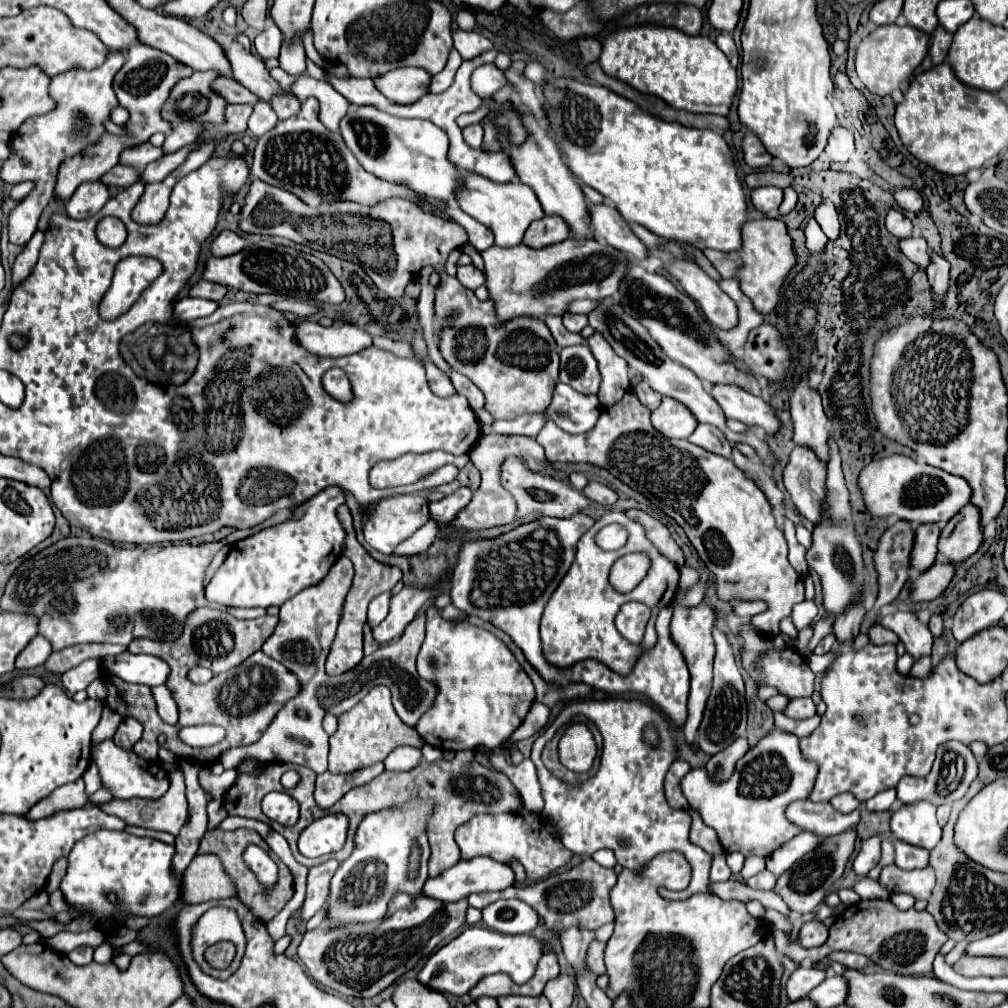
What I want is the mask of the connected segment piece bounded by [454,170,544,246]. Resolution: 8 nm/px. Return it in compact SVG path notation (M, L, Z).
M460 170L460 182L454 194L458 206L470 214L472 218L476 218L478 222L486 224L488 228L492 228L494 236L496 236L496 244L498 246L516 246L522 242L526 228L534 222L540 220L544 216L544 210L538 202L538 198L534 196L532 188L522 184L522 182L492 182L480 174L472 174L468 170Z

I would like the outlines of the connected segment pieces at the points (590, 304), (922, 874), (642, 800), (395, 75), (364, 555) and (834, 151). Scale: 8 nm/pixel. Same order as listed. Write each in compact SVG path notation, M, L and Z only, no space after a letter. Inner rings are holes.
M576 300L568 304L568 312L576 312L576 314L588 314L590 310L594 310L596 300Z
M892 864L882 868L878 880L890 892L906 892L912 894L916 900L928 900L936 886L936 876L930 866L922 870L900 870Z
M608 698L608 700L574 700L570 706L566 706L556 720L536 738L532 746L532 762L538 770L538 780L544 794L544 810L542 816L550 820L550 824L558 830L562 844L580 856L592 856L596 850L610 848L616 854L616 860L624 868L638 872L648 860L652 860L660 852L682 852L688 862L692 864L692 882L682 892L670 892L666 888L660 890L660 896L666 900L684 900L692 894L712 894L710 890L710 866L712 856L698 846L694 846L688 838L688 830L692 824L692 816L686 810L674 810L668 806L664 798L664 776L666 774L648 774L644 778L644 740L642 740L642 728L646 724L654 722L656 730L660 734L660 748L654 750L654 758L678 758L678 746L672 734L672 726L668 716L654 710L648 702L634 702L634 700L622 700L622 698ZM574 714L588 716L600 730L604 744L602 744L602 758L600 758L600 772L592 778L588 778L582 784L570 786L562 782L560 778L552 776L552 772L546 770L541 755L544 742L548 742L556 731L568 722ZM626 840L628 846L622 848L618 842Z
M396 68L376 78L376 88L392 102L412 104L430 92L432 76L420 68Z
M342 504L337 509L337 517L342 526L346 528L348 536L346 536L346 544L344 544L344 556L348 556L354 564L354 570L356 570L356 576L354 576L354 582L352 582L352 588L346 596L346 604L344 604L344 614L342 614L342 620L340 620L340 626L338 626L338 634L336 634L336 640L332 644L332 650L328 654L328 664L326 664L326 674L328 676L338 676L338 674L344 674L346 670L354 668L354 664L358 664L363 659L363 628L366 624L366 608L368 608L368 602L372 598L376 598L378 594L386 592L386 590L392 590L396 586L396 582L402 578L400 574L400 568L398 566L388 566L388 564L382 564L378 560L374 560L366 550L364 546L356 540L356 532L354 532L354 526L352 526L352 516L350 516L350 510L346 504Z
M836 126L828 138L828 146L826 152L830 156L830 160L836 162L846 162L850 158L850 154L854 152L854 136L852 132L848 132L842 126Z

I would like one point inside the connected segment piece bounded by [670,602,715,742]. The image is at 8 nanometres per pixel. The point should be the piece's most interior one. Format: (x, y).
(691, 626)

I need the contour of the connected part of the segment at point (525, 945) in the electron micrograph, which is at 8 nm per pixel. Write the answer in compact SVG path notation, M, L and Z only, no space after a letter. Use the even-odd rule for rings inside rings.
M470 926L428 958L424 968L418 972L418 980L438 992L456 996L466 994L472 986L476 986L480 978L496 972L506 972L516 984L524 984L534 975L540 956L542 944L530 934L502 936L500 932L488 928Z

